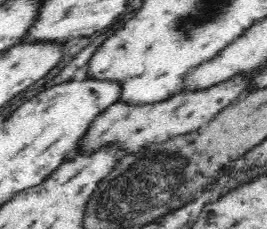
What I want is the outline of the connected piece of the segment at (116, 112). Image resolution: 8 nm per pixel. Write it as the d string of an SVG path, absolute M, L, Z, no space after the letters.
M240 75L240 77L232 77L224 83L218 83L212 89L204 89L204 91L196 91L196 93L178 93L174 97L156 101L152 105L148 105L148 103L134 105L118 101L96 117L86 135L81 139L77 151L96 151L98 147L117 143L126 154L130 154L140 151L149 143L164 143L174 136L190 133L192 129L198 129L204 121L214 119L216 113L220 113L234 99L238 99L244 91L248 91L248 85L250 85L250 77Z

